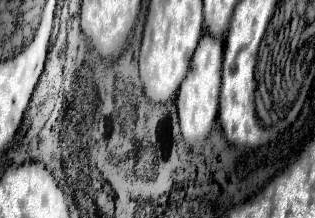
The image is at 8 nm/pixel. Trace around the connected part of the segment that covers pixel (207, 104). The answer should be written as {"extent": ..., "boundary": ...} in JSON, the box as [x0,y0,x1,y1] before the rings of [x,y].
{"extent":[176,32,222,150],"boundary":[[[204,32],[196,52],[192,56],[190,68],[186,78],[180,84],[180,90],[176,94],[176,108],[178,108],[178,118],[180,118],[180,132],[184,140],[192,146],[192,150],[200,150],[216,116],[218,116],[218,92],[220,92],[220,66],[222,66],[222,38],[212,36],[210,32]]]}

